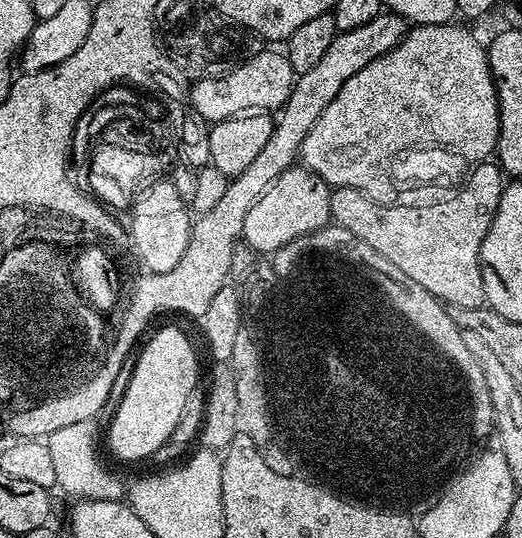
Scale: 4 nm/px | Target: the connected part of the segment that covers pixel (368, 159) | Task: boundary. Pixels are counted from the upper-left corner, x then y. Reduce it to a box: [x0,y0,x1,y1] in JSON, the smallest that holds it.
[300,22,500,203]

